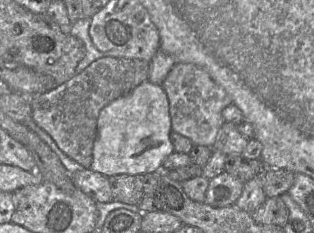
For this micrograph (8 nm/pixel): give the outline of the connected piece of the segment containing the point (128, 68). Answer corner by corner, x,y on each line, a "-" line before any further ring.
110,56
99,58
57,88
29,97
32,118
66,155
85,169
90,169
100,111
148,80
148,75
149,63
144,60

